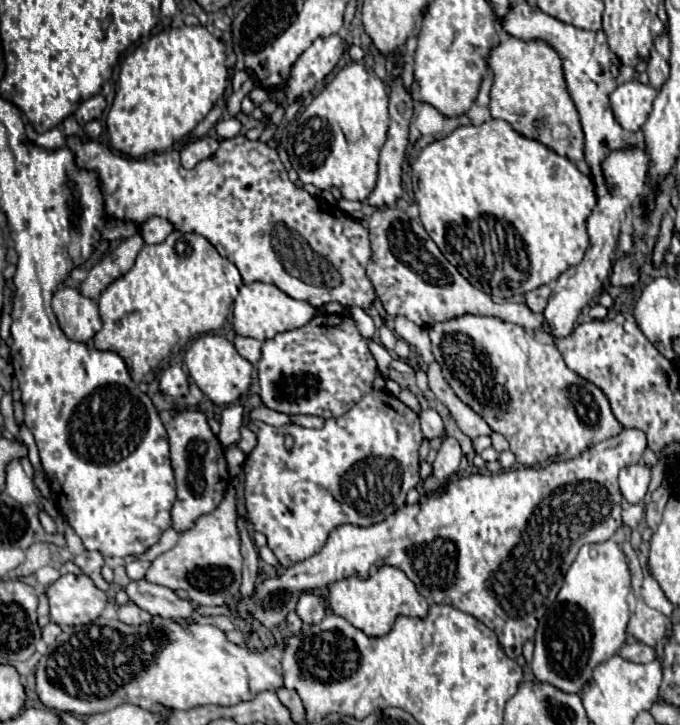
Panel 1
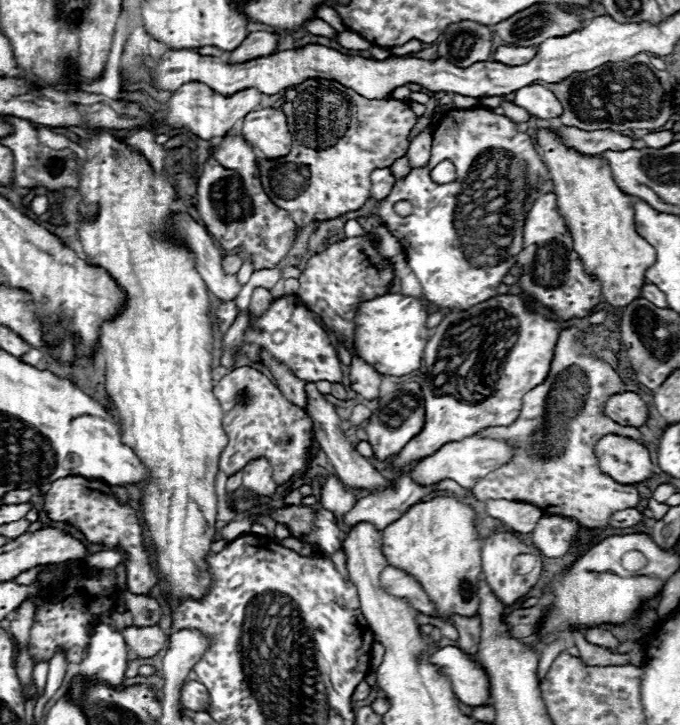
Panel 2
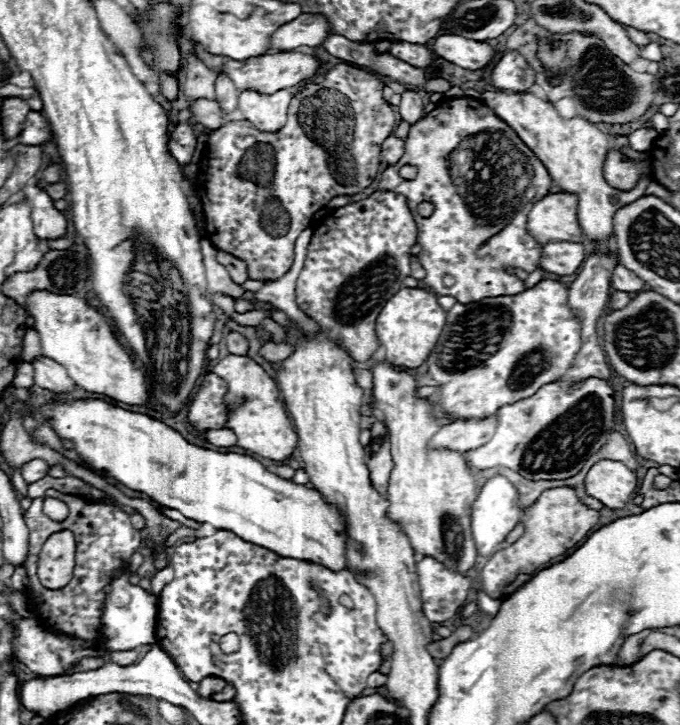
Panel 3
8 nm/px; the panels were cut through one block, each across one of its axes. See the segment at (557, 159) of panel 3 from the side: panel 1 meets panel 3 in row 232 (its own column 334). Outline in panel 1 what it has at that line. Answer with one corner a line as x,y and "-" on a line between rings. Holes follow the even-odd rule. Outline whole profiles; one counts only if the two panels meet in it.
382,566
368,580
360,580
356,576
350,576
340,582
334,582
330,586
330,600
328,602
330,602
330,608
334,614
352,622
352,626
362,630
370,638
380,638
380,636
388,634
398,616
426,618
428,608
430,608
426,598
418,594
416,586
406,578
406,574
398,568
392,568
392,566

